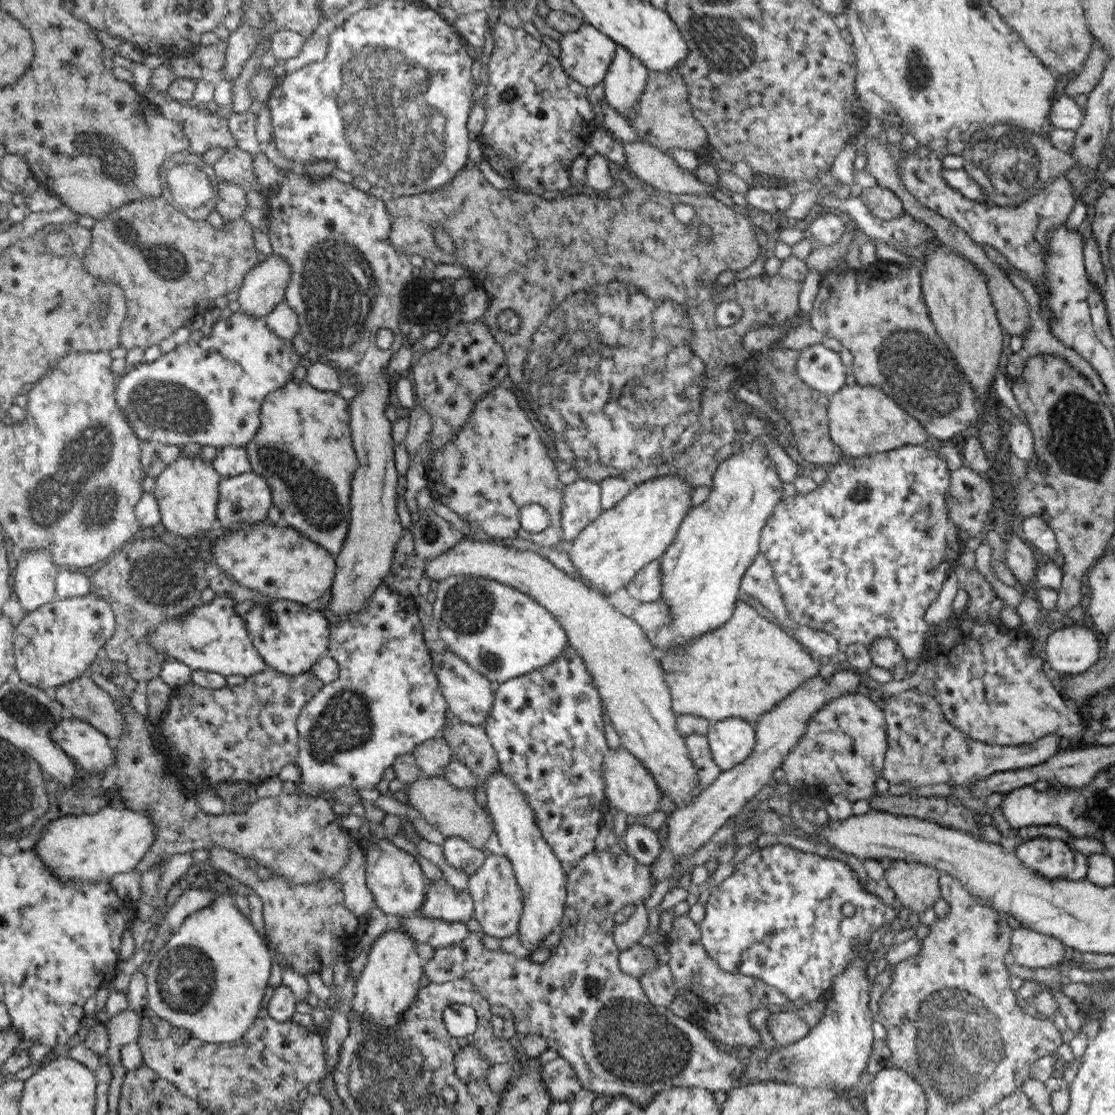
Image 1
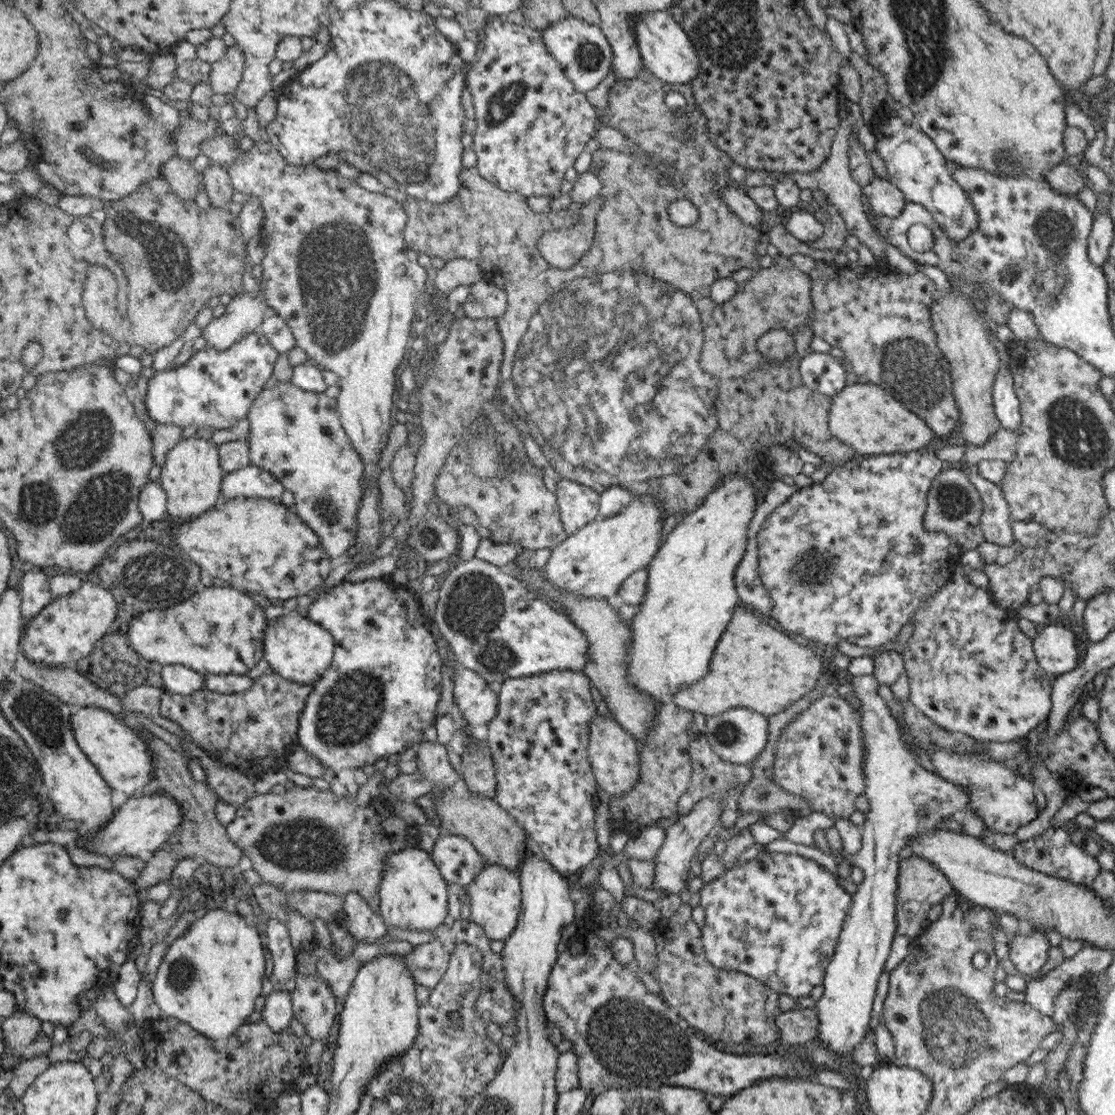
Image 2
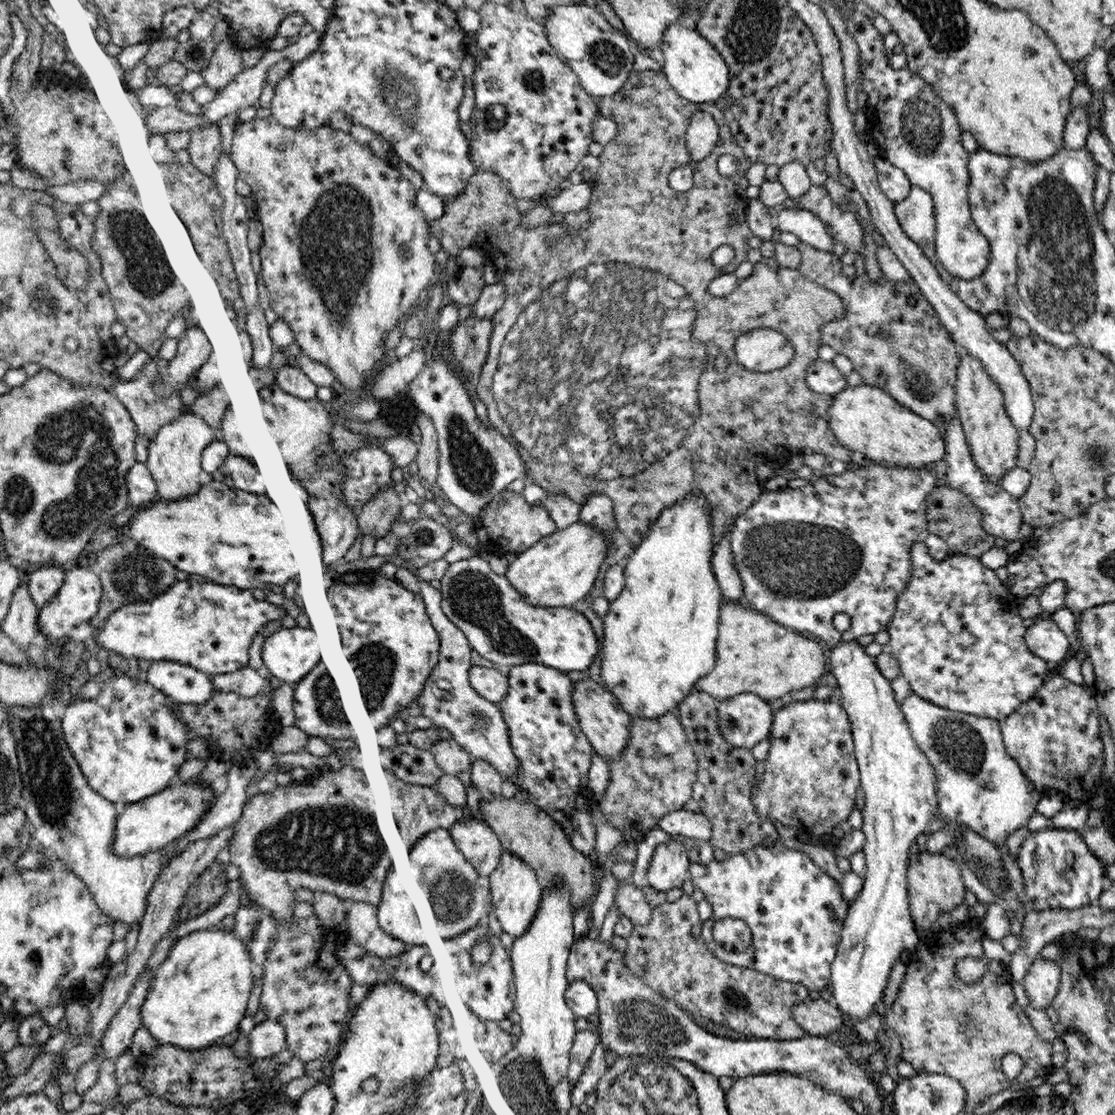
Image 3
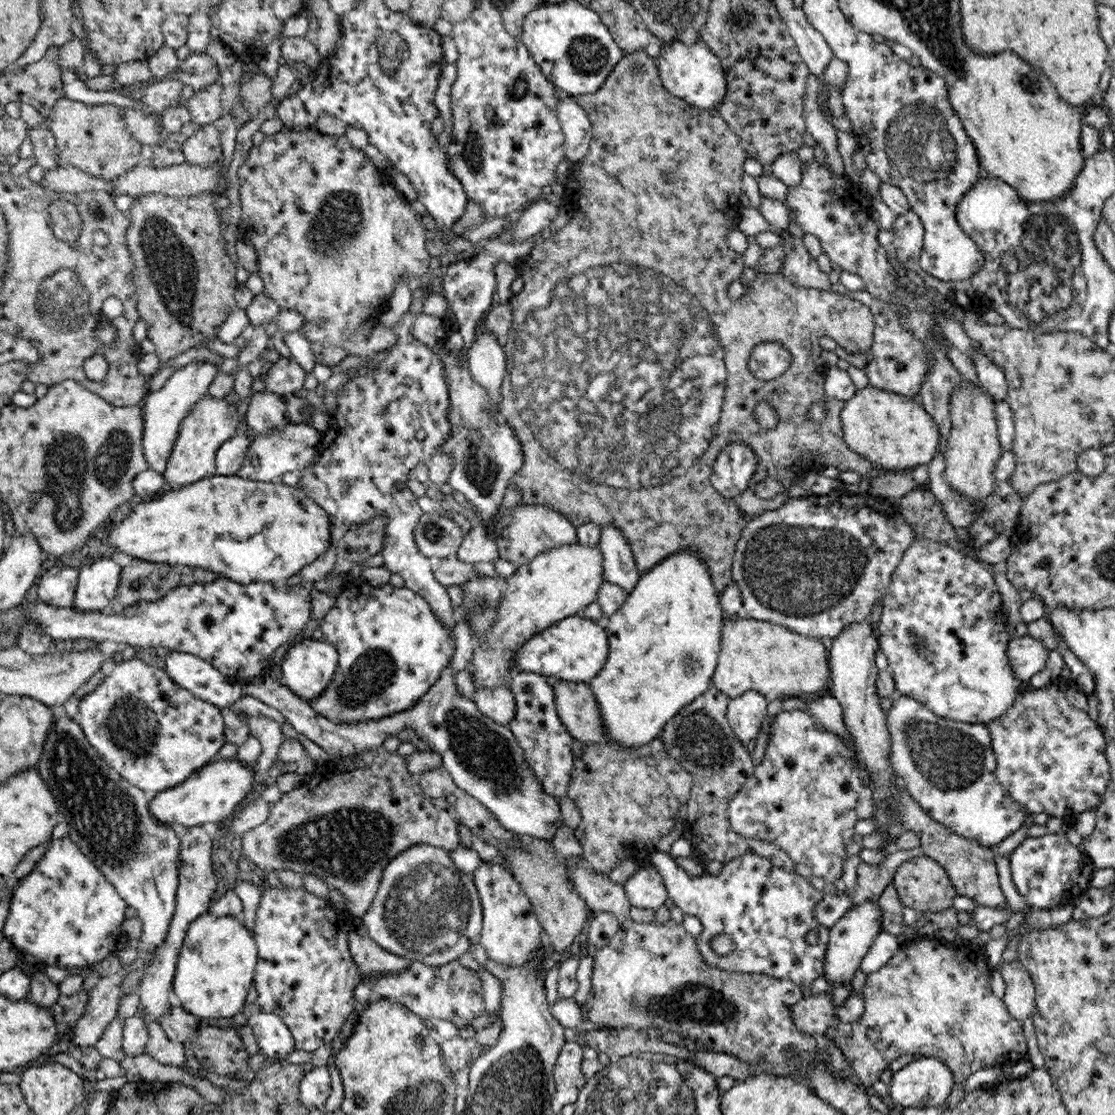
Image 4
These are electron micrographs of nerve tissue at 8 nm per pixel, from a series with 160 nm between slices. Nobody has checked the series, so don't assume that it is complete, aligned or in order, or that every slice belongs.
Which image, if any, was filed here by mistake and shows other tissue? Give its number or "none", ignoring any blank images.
none

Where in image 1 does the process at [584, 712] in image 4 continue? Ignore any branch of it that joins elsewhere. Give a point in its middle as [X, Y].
[630, 784]

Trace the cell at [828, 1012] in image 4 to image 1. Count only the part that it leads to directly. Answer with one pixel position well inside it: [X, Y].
[787, 1028]

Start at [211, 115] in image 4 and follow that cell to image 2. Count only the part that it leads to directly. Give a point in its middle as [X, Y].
[226, 76]

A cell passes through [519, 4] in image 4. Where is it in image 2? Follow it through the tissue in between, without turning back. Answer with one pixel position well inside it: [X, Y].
[545, 9]

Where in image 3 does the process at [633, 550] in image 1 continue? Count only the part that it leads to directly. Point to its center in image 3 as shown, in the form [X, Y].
[560, 569]

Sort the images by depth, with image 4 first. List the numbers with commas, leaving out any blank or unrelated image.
4, 3, 2, 1

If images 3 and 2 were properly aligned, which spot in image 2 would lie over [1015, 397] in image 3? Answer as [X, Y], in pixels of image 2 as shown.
[997, 382]

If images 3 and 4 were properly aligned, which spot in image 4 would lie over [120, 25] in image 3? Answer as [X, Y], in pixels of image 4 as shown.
[123, 40]

